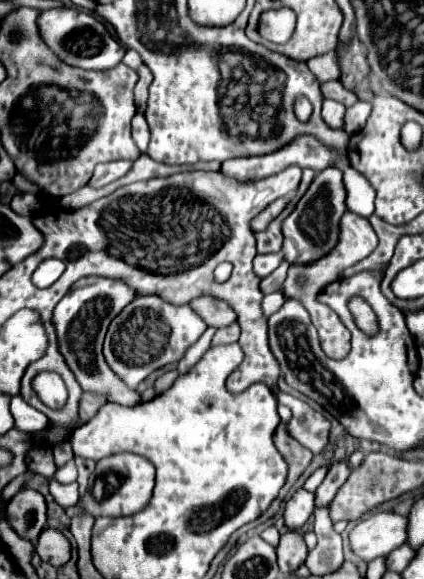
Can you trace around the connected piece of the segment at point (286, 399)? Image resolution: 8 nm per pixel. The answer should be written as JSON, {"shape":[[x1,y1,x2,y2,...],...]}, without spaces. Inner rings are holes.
{"shape":[[277,392,277,402,289,406,293,412,291,420,285,424,287,432,291,432,291,436,295,436,295,440,307,446,313,454,319,454,329,440,329,420,321,412,313,410,307,402,301,402,289,394]]}

